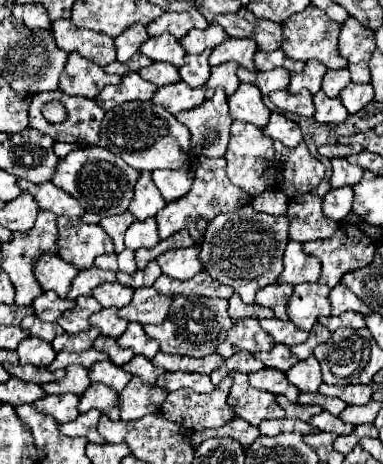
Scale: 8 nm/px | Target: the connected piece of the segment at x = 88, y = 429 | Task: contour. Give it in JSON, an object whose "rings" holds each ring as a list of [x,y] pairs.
{"rings":[[[91,409],[87,413],[79,415],[75,421],[63,423],[59,429],[61,429],[61,433],[65,433],[69,437],[81,435],[81,437],[89,439],[91,443],[105,443],[105,439],[97,433],[97,421],[99,421],[99,417],[101,417],[101,411]]]}

